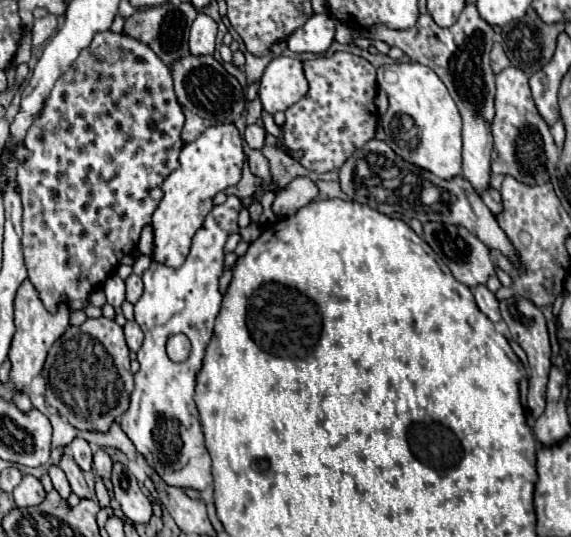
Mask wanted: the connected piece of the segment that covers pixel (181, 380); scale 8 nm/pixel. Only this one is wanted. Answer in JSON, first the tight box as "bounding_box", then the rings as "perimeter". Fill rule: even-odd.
{"bounding_box":[119,195,243,491],"perimeter":[[[229,195],[223,205],[215,205],[199,231],[193,235],[191,241],[191,251],[185,259],[185,263],[177,269],[165,267],[161,263],[151,263],[149,269],[143,273],[143,295],[135,303],[135,321],[145,333],[145,341],[141,349],[137,351],[137,361],[141,369],[135,373],[135,389],[129,395],[129,409],[121,415],[119,423],[123,431],[129,435],[129,439],[135,443],[137,451],[149,461],[149,465],[163,477],[165,483],[181,487],[181,489],[197,489],[203,491],[213,479],[211,479],[211,457],[203,445],[203,433],[201,433],[201,423],[199,423],[199,413],[193,401],[193,389],[195,389],[195,375],[201,369],[201,361],[205,355],[205,345],[209,343],[213,335],[213,325],[215,317],[221,307],[221,293],[219,293],[219,277],[223,273],[223,257],[225,257],[225,241],[231,233],[239,231],[237,225],[237,215],[241,211],[243,203],[239,197]],[[183,333],[189,337],[193,351],[185,363],[173,363],[167,353],[165,353],[165,343],[171,335]]]}

